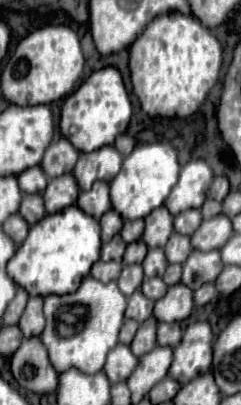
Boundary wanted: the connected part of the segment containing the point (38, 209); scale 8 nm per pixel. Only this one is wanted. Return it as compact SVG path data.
M34 193L34 195L26 195L22 197L22 203L20 203L20 215L30 223L38 223L46 211L44 211L44 203L42 203L42 195Z

